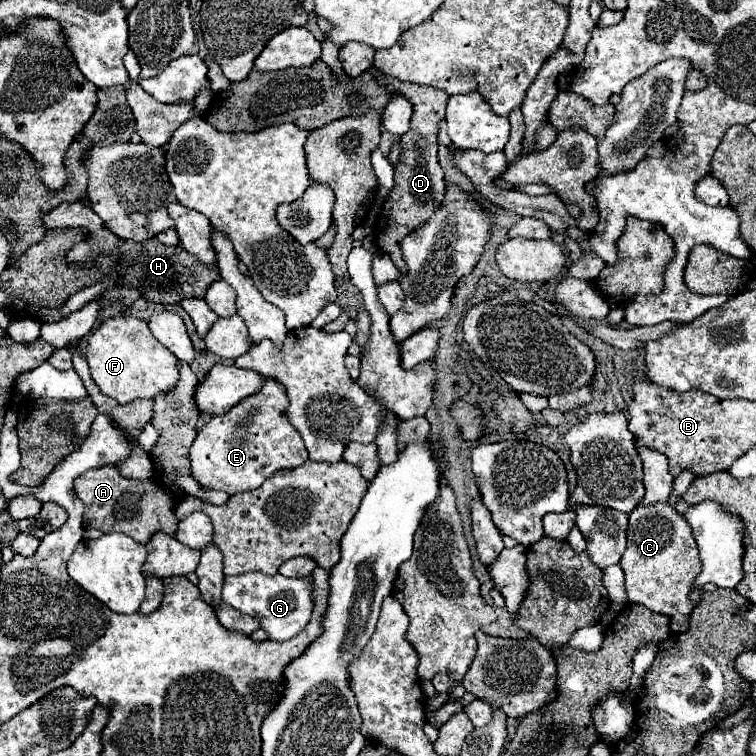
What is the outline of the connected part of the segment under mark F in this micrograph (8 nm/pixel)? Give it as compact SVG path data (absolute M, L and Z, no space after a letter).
M133 316L107 318L101 328L89 336L87 362L91 378L99 390L119 404L127 404L137 398L153 400L161 392L169 392L169 388L179 380L179 360L153 338L147 322Z

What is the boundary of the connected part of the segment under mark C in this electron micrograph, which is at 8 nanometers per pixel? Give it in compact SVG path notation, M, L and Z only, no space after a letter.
M639 504L629 514L627 550L619 564L625 570L629 602L643 604L649 610L667 616L691 614L693 602L689 592L691 582L701 572L701 560L687 520L671 504Z

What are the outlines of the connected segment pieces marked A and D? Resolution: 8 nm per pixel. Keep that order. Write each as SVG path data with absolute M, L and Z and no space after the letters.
M101 466L87 470L75 478L75 494L85 504L83 528L97 528L105 534L119 532L145 544L153 532L173 534L177 518L173 502L153 480L129 480L119 474L115 466Z
M385 76L385 80L389 86L395 88L395 92L411 100L413 116L411 116L409 132L401 136L401 160L395 164L395 186L379 210L379 218L373 228L373 242L377 244L379 250L387 252L393 264L397 266L397 270L405 274L407 264L401 254L401 240L409 232L413 232L413 228L429 220L429 216L441 204L445 194L443 170L437 160L437 134L439 134L439 124L445 120L445 106L447 106L449 94L441 92L439 88L393 80L391 76Z

